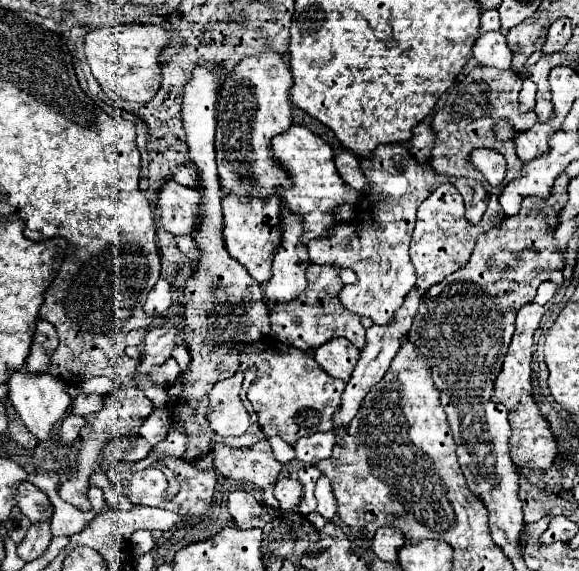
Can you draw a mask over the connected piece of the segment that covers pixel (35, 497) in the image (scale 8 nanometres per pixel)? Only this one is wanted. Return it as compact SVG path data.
M21 481L17 487L17 507L31 519L37 521L37 517L41 517L41 513L45 513L45 509L53 509L47 495L35 487L31 481Z

